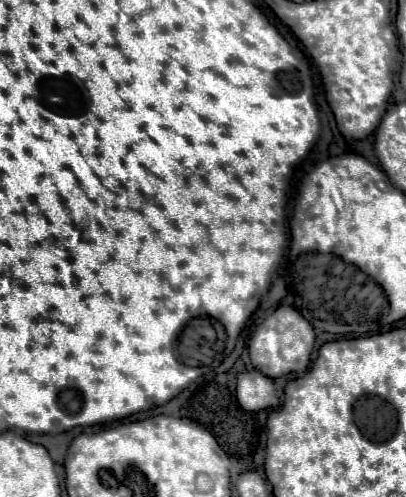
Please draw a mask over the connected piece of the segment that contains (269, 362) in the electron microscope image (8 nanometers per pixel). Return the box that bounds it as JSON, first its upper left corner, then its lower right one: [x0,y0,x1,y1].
[248,305,314,377]

